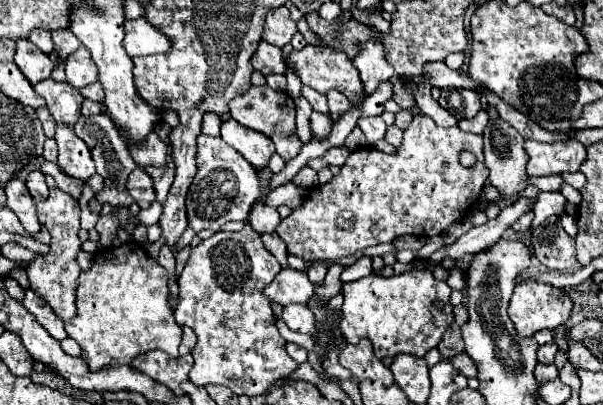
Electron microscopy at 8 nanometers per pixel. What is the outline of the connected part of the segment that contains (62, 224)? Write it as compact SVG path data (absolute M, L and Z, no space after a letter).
M51 189L49 199L43 203L37 203L37 217L39 217L39 223L45 225L51 233L51 253L45 255L43 259L31 261L31 265L27 269L29 283L31 283L31 289L43 301L47 301L63 321L67 321L77 311L75 309L75 289L77 289L77 277L81 273L75 263L75 257L81 251L81 241L77 237L79 209L77 209L77 203L73 203L73 197L69 197L69 193Z

